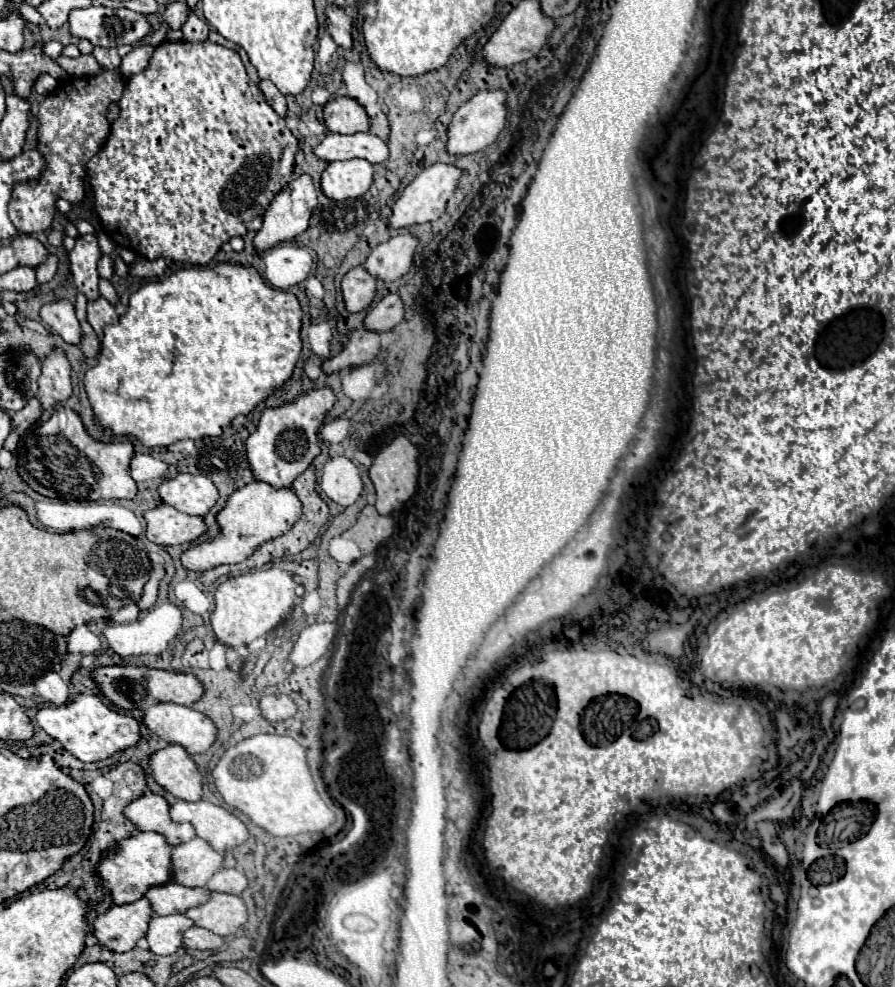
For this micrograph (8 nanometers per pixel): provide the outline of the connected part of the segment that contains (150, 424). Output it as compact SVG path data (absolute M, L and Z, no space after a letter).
M217 263L211 267L191 267L181 269L173 275L169 275L165 281L147 283L139 291L135 291L129 297L129 309L115 325L107 325L101 335L101 351L97 355L97 365L87 369L85 373L85 391L87 399L93 407L93 419L97 425L103 427L105 435L115 437L133 437L139 439L145 447L169 447L177 441L185 439L201 439L201 437L219 437L223 429L237 417L247 415L257 403L265 401L277 387L281 387L295 369L295 363L301 355L301 307L295 295L287 291L275 291L263 279L253 267L243 267L235 263Z

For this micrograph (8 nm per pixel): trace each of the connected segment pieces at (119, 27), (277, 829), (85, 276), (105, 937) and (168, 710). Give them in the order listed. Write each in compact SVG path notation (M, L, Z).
M91 5L87 9L71 11L67 23L69 23L69 31L73 37L87 39L99 47L117 47L117 45L125 45L125 43L135 43L149 33L149 23L143 15L129 11L129 9L117 9L117 13L115 13L115 9L101 7L101 5Z
M255 735L249 737L235 747L229 747L219 763L213 769L213 783L223 801L247 815L257 827L263 831L275 835L275 837L289 837L289 835L299 835L307 831L323 831L335 821L335 813L323 803L323 799L317 795L311 773L307 769L305 761L305 749L291 737L281 737L281 735Z
M81 235L77 237L77 245L69 253L71 261L71 275L79 291L87 295L87 299L99 297L99 275L97 275L97 261L101 257L97 235Z
M145 897L129 905L111 907L93 921L93 935L103 949L113 953L131 951L137 941L145 937L151 915L153 911Z
M157 703L145 709L143 723L167 743L185 747L189 755L205 753L217 737L217 729L207 715L175 703Z

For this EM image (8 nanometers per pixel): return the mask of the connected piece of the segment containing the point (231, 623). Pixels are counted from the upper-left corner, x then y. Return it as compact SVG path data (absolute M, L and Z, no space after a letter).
M281 569L255 571L225 579L215 591L215 611L211 615L215 639L235 649L267 635L291 613L297 587L299 585L295 583L295 577Z

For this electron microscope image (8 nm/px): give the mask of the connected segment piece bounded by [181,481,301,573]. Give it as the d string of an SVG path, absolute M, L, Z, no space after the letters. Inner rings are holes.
M253 481L241 489L237 489L225 503L225 507L217 513L217 525L219 535L215 535L211 541L199 543L191 549L187 549L181 555L181 563L185 569L201 573L219 565L235 565L251 557L255 549L275 537L281 537L299 521L301 517L301 501L291 489L279 489L275 491L271 485L265 485L261 481Z

